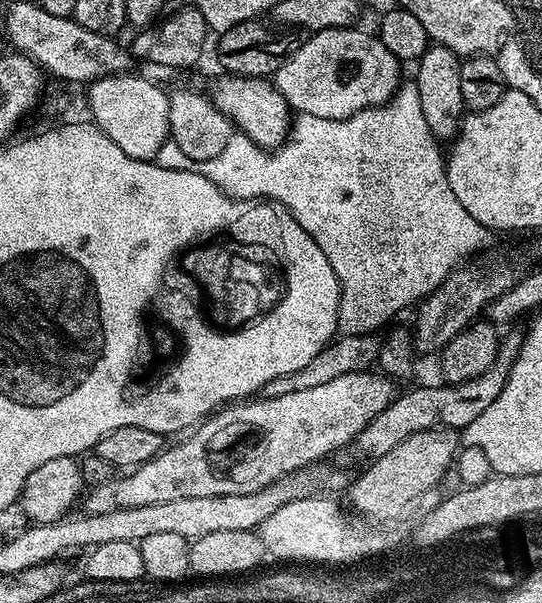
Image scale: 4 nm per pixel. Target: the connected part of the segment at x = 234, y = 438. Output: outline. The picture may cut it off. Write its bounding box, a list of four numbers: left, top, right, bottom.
[84,371,396,515]

